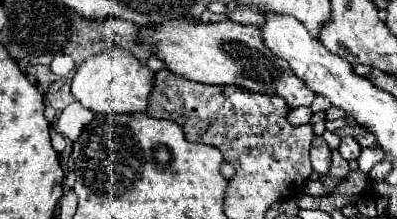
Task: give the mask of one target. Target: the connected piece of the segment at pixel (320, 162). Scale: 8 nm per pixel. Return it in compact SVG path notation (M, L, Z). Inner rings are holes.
M313 137L311 165L313 165L313 171L317 171L319 175L329 175L331 151L329 151L329 145L327 145L327 141L323 137Z

